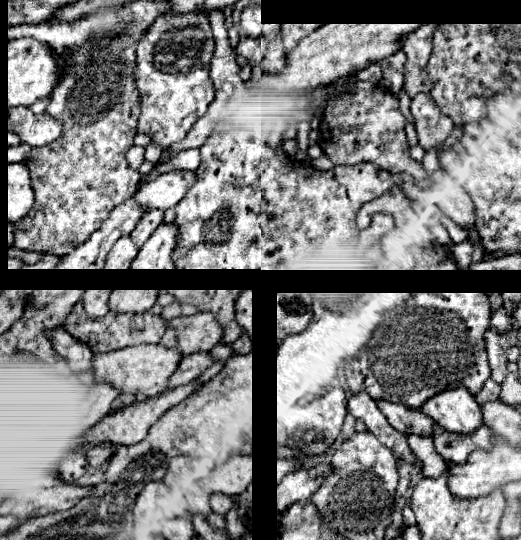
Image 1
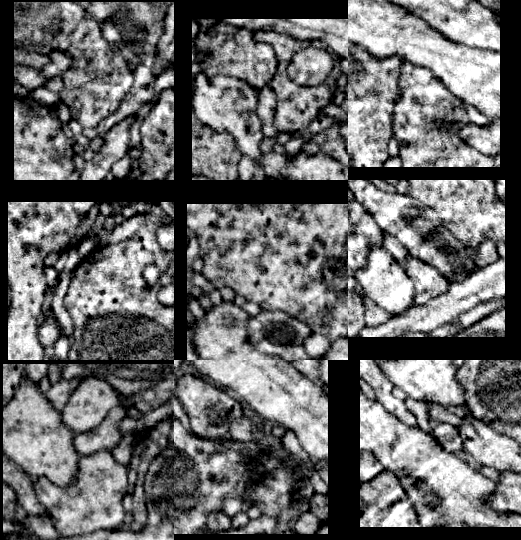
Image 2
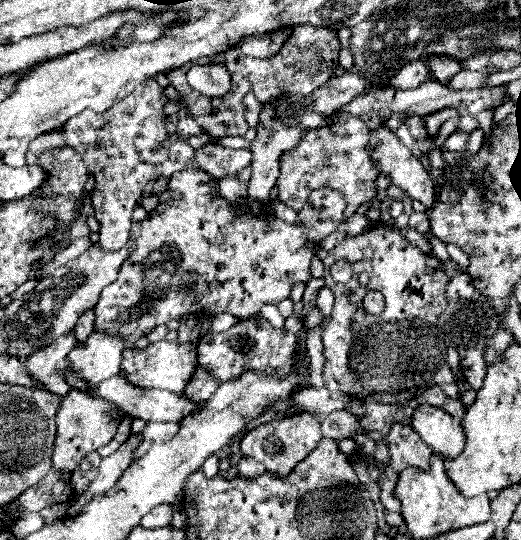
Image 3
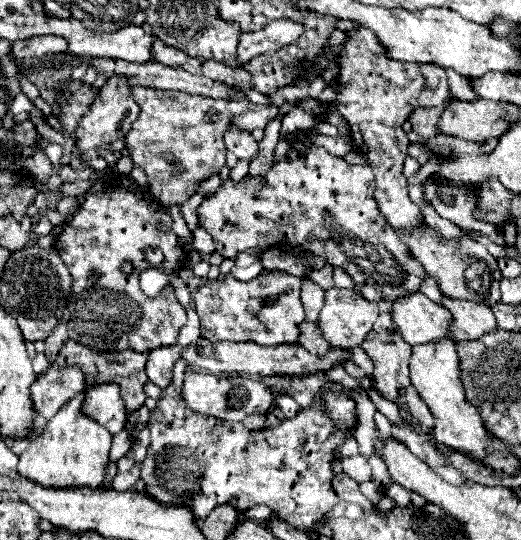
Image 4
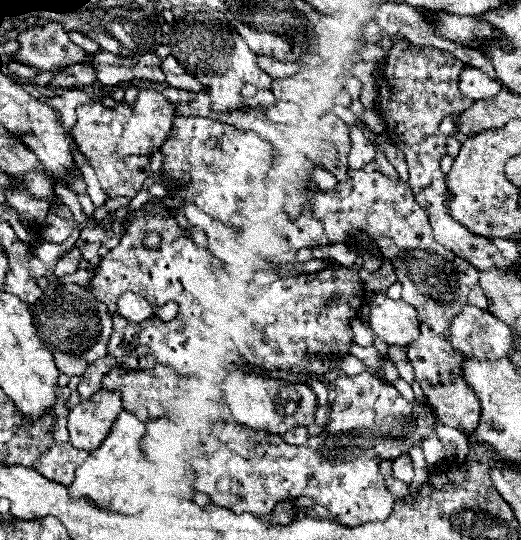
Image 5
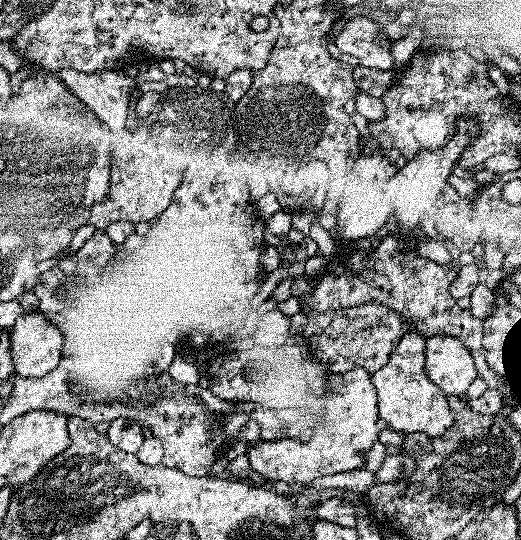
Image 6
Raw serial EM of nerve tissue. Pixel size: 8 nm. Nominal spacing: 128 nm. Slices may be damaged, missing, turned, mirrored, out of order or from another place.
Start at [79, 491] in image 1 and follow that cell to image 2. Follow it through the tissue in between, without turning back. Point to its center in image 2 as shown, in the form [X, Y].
[520, 494]

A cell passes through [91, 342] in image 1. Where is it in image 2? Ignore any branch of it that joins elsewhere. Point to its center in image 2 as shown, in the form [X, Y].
[374, 316]

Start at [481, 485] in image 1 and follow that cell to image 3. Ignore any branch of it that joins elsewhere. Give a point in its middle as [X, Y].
[500, 435]

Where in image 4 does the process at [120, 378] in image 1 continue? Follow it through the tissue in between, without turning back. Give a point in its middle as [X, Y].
[435, 368]

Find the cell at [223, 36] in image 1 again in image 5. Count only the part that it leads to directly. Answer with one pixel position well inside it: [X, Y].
[217, 166]

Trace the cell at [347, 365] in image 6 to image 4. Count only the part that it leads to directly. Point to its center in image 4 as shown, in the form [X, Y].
[127, 369]

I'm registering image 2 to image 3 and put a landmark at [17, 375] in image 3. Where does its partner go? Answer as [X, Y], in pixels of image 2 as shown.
[480, 315]

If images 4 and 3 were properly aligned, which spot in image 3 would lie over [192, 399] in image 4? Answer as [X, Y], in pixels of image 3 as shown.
[313, 443]

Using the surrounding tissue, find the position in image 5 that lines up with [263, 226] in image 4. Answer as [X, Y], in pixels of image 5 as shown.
[301, 232]

